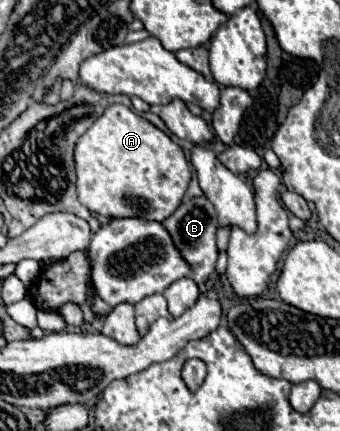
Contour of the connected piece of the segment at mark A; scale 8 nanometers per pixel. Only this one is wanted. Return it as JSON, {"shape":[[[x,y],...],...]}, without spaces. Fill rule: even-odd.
{"shape":[[[111,104],[81,136],[75,166],[79,202],[105,218],[163,222],[179,208],[191,182],[191,168],[181,146],[123,104]]]}

